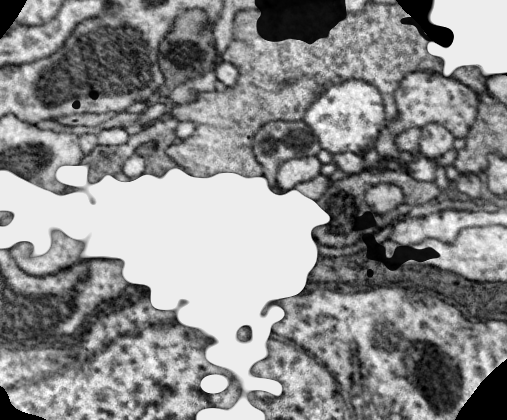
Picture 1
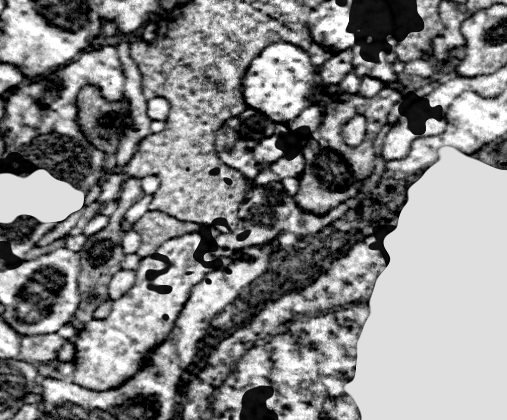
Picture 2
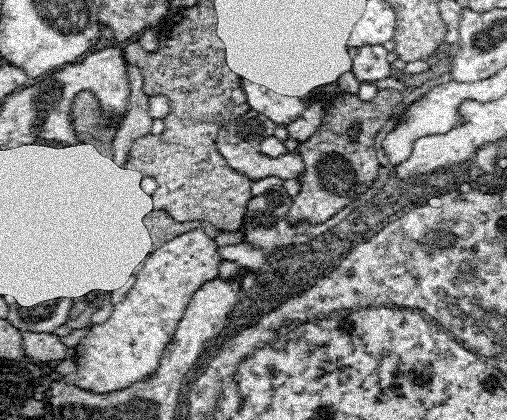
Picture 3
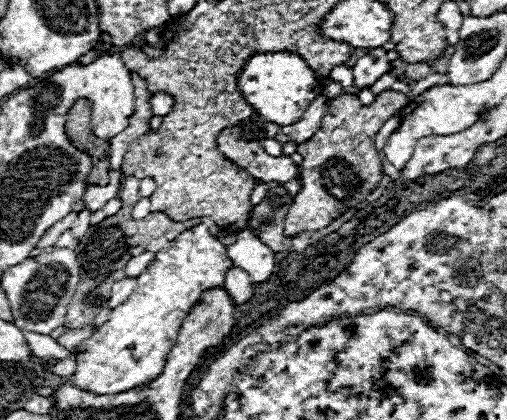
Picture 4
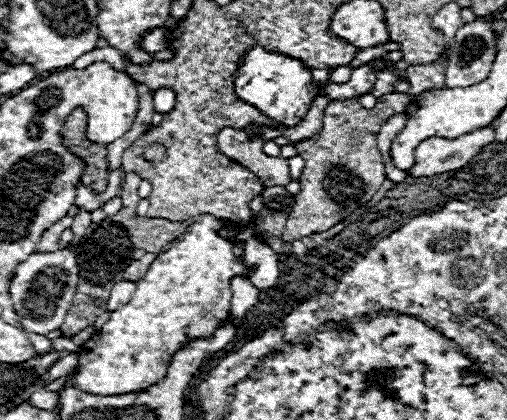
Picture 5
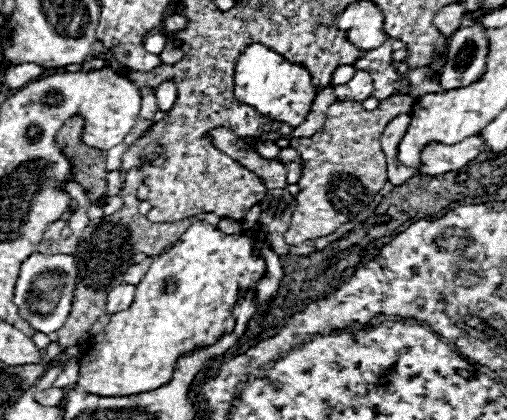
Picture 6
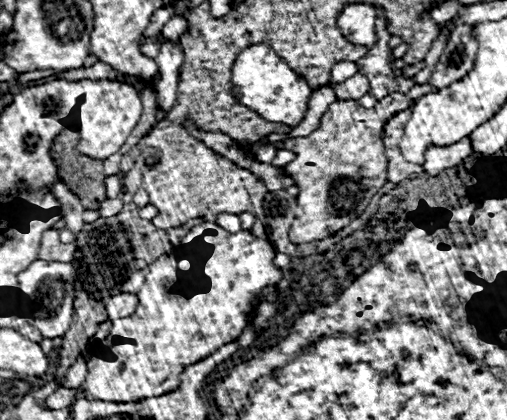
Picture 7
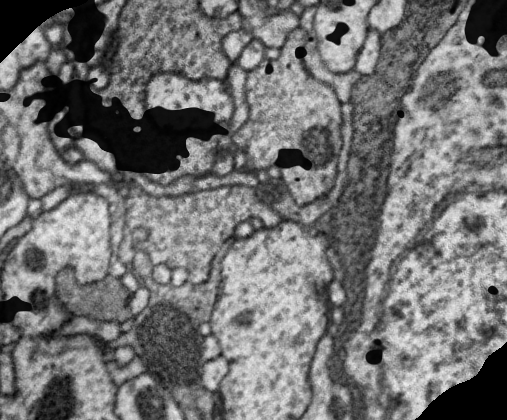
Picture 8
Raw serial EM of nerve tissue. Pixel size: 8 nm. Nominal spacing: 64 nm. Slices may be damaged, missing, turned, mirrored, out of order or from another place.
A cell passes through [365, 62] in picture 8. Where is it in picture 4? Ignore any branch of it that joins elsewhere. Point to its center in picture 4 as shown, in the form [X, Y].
[437, 153]

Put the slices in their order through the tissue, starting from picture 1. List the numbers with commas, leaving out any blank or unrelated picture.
1, 2, 3, 4, 5, 6, 7, 8

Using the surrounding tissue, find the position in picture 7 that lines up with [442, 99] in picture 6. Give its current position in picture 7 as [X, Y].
[439, 94]

